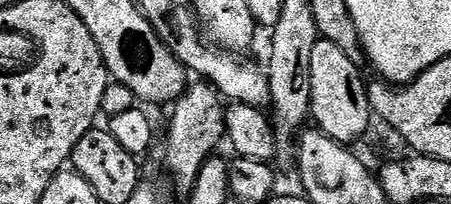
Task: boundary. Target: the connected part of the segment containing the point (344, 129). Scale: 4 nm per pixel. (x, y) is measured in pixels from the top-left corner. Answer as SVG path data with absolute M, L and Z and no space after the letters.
M319 40L310 59L310 99L312 100L311 120L315 128L334 139L339 145L355 146L355 141L374 122L372 104L368 98L368 85L356 66L356 57L346 55L338 43Z

